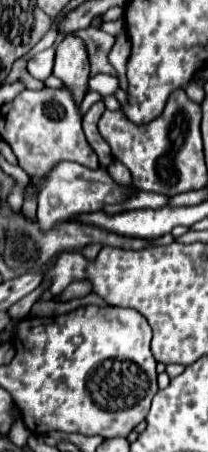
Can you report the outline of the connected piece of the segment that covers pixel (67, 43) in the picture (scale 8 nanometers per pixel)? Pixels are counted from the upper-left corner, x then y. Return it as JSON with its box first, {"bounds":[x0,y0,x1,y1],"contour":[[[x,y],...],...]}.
{"bounds":[54,36,90,106],"contour":[[[66,36],[56,48],[56,64],[54,76],[64,82],[64,86],[72,92],[76,106],[80,106],[82,98],[88,92],[90,78],[90,62],[86,60],[86,52],[82,52],[82,40],[74,40],[74,36]]]}

